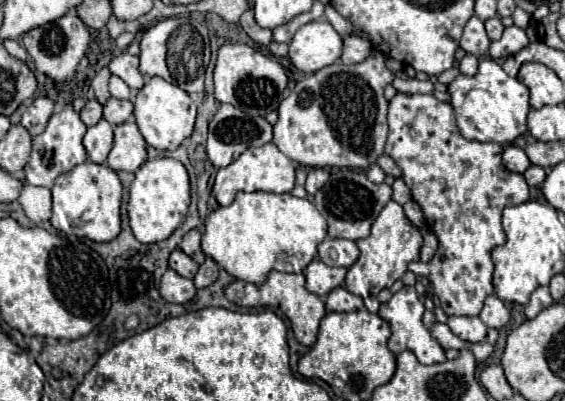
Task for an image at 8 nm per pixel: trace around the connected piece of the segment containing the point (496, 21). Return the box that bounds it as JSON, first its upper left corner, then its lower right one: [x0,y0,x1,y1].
[484,16,504,40]

